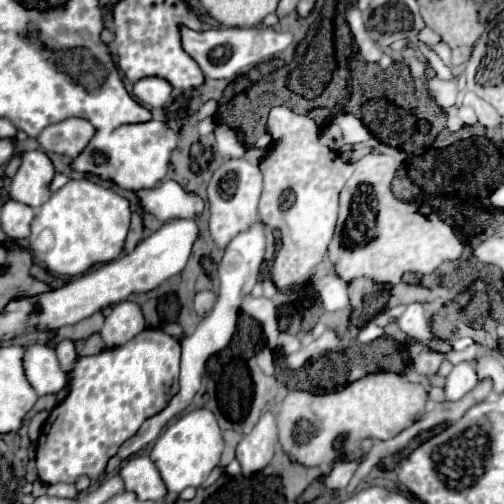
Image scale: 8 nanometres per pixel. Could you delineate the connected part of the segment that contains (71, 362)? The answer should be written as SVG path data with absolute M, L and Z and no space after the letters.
M63 340L57 348L57 358L59 358L59 364L61 364L61 370L65 374L71 374L73 368L75 368L75 360L77 360L77 352L75 352L75 346L71 340Z

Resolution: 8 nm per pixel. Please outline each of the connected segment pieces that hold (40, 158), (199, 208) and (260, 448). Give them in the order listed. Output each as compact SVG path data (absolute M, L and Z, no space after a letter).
M25 152L17 174L11 178L9 196L31 208L39 208L51 198L49 184L53 176L55 170L45 152Z
M165 180L151 190L137 190L135 196L139 206L161 222L173 218L197 218L205 208L205 202L199 194L183 190L183 186L175 180Z
M267 412L261 416L257 426L247 436L243 436L243 440L237 446L237 460L241 464L241 472L255 474L257 470L263 470L273 458L275 444L277 444L275 416Z

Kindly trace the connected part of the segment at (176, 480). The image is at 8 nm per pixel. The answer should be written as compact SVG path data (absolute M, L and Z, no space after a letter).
M201 408L181 416L175 424L171 424L155 442L151 450L151 460L157 466L165 486L169 492L181 492L189 486L201 486L211 470L219 464L223 452L223 436L217 426L217 418L211 410Z

